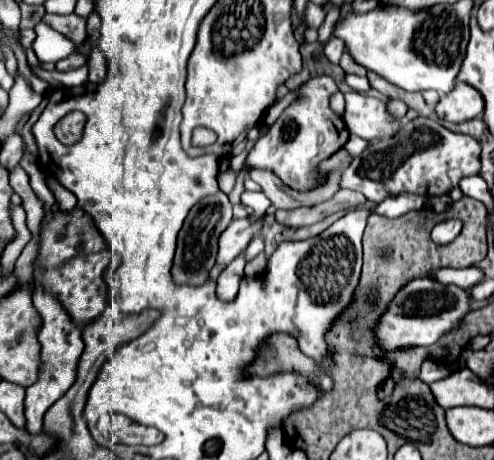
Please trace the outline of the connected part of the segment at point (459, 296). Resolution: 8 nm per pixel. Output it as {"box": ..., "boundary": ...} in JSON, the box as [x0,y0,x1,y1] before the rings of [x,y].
{"box":[376,278,470,358],"boundary":[[[414,278],[412,282],[404,284],[396,298],[388,304],[386,314],[380,318],[380,326],[376,326],[376,340],[382,356],[386,358],[392,350],[402,346],[422,346],[430,348],[438,342],[444,332],[450,332],[458,326],[462,316],[470,310],[470,296],[466,290],[458,286],[442,286],[428,278]]]}

